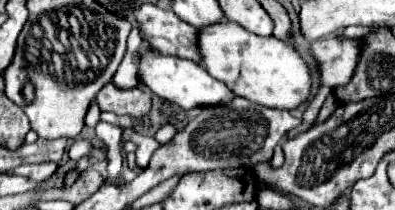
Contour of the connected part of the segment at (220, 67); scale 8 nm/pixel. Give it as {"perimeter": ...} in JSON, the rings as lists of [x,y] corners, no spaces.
{"perimeter":[[[221,22],[217,26],[201,28],[201,64],[207,66],[213,78],[227,82],[227,86],[241,98],[259,106],[277,110],[295,110],[311,98],[311,70],[301,54],[277,40],[275,36],[263,38],[235,22]]]}

